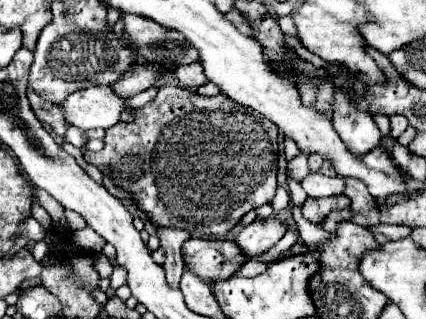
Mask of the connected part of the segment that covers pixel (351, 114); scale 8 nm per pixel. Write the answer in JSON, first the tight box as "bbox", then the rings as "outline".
{"bbox":[332,89,382,155],"outline":[[[338,89],[332,99],[332,123],[340,139],[344,139],[348,149],[356,155],[368,153],[370,147],[376,147],[382,139],[372,115],[358,109],[358,97],[342,89]]]}

